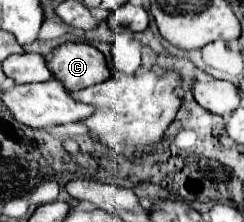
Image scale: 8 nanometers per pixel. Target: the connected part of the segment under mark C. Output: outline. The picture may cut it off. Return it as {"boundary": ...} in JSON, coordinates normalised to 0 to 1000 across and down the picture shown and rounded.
{"boundary":[[[324,189],[234,207],[217,225],[217,270],[201,270],[193,297],[217,351],[242,360],[283,414],[340,405],[455,351],[430,252],[398,216]]]}

